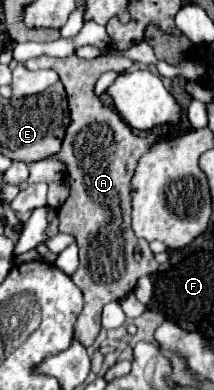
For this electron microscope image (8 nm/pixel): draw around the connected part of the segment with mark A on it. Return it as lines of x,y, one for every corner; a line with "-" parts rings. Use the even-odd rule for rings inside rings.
116,55
78,59
78,57
36,57
24,63
26,69
54,69
64,83
70,109
70,125
64,133
60,153
52,157
66,167
64,185
70,189
68,199
56,209
60,219
58,231
74,235
80,249
80,265
72,281
84,293
84,309
74,325
74,339
84,347
92,345
100,333
100,313
110,301
118,301
134,289
134,283
142,275
150,275
158,269
154,253
148,241
136,239
130,227
130,189
128,181
136,167
136,161
158,137
138,137
118,117
116,111
106,109
94,95
94,83
104,71
130,69
132,61

